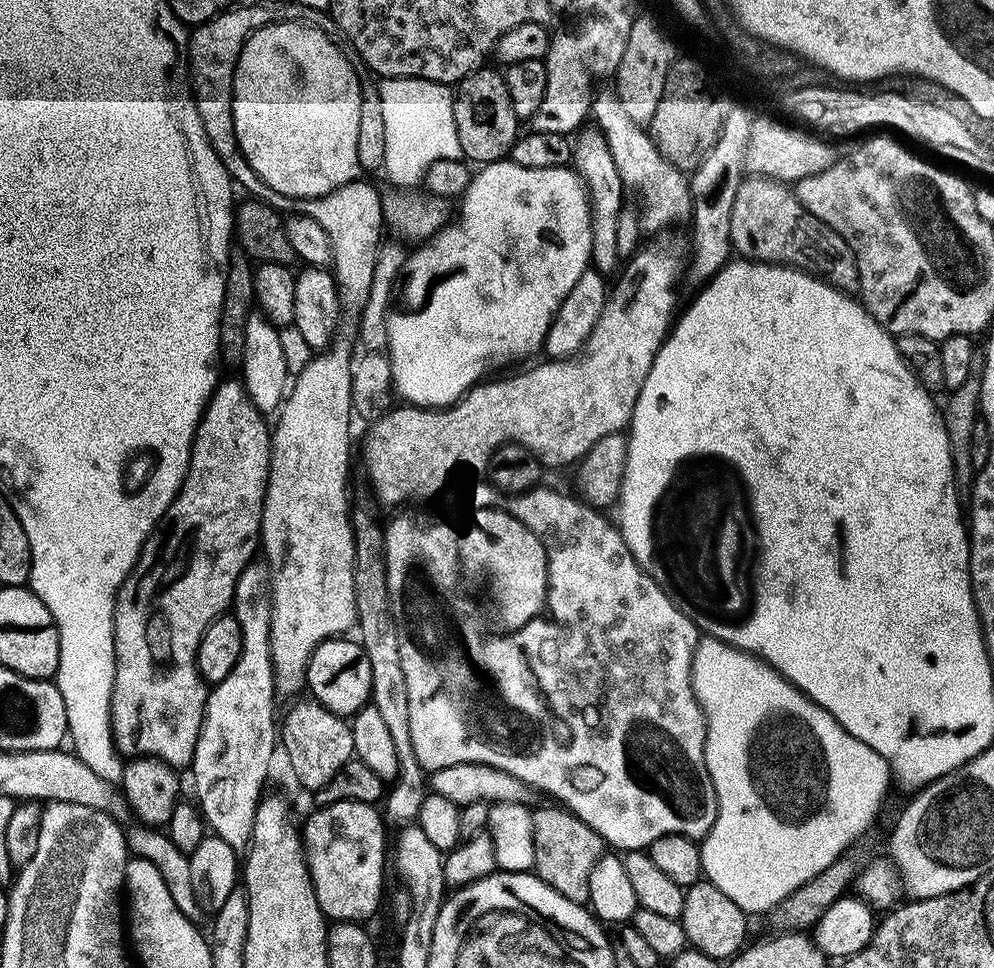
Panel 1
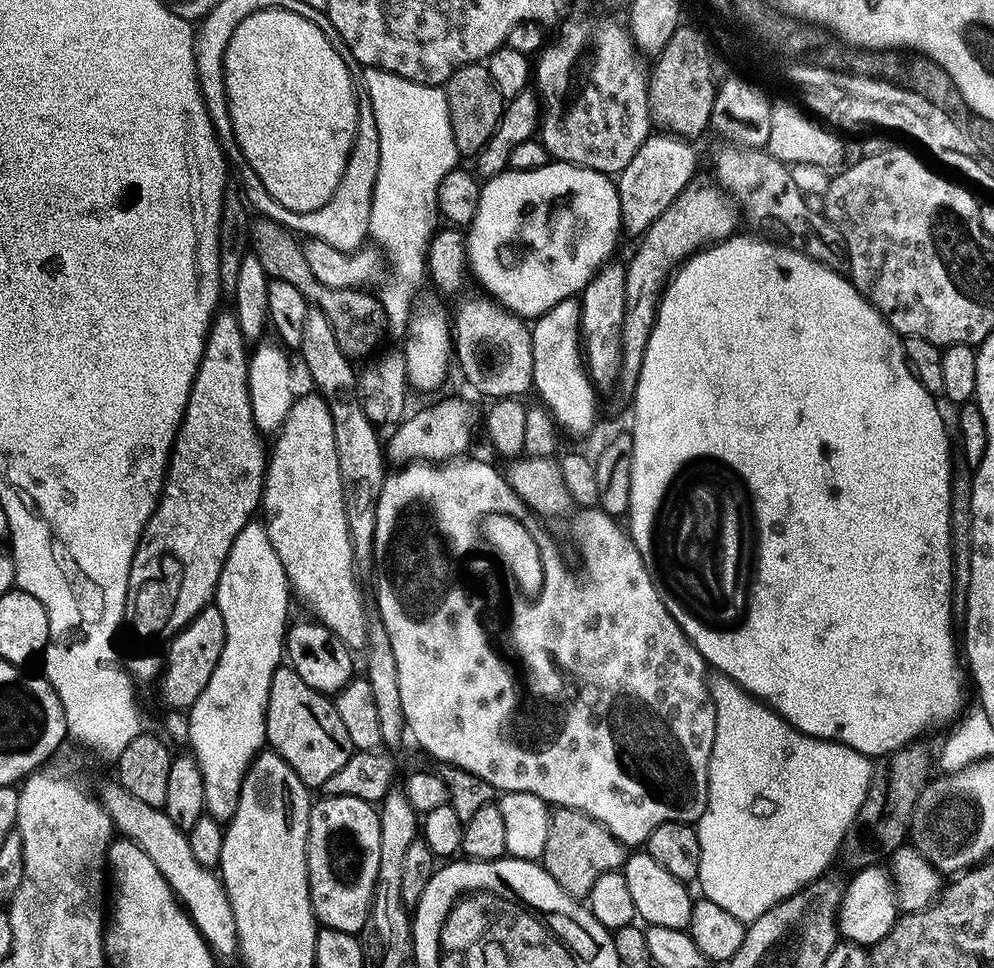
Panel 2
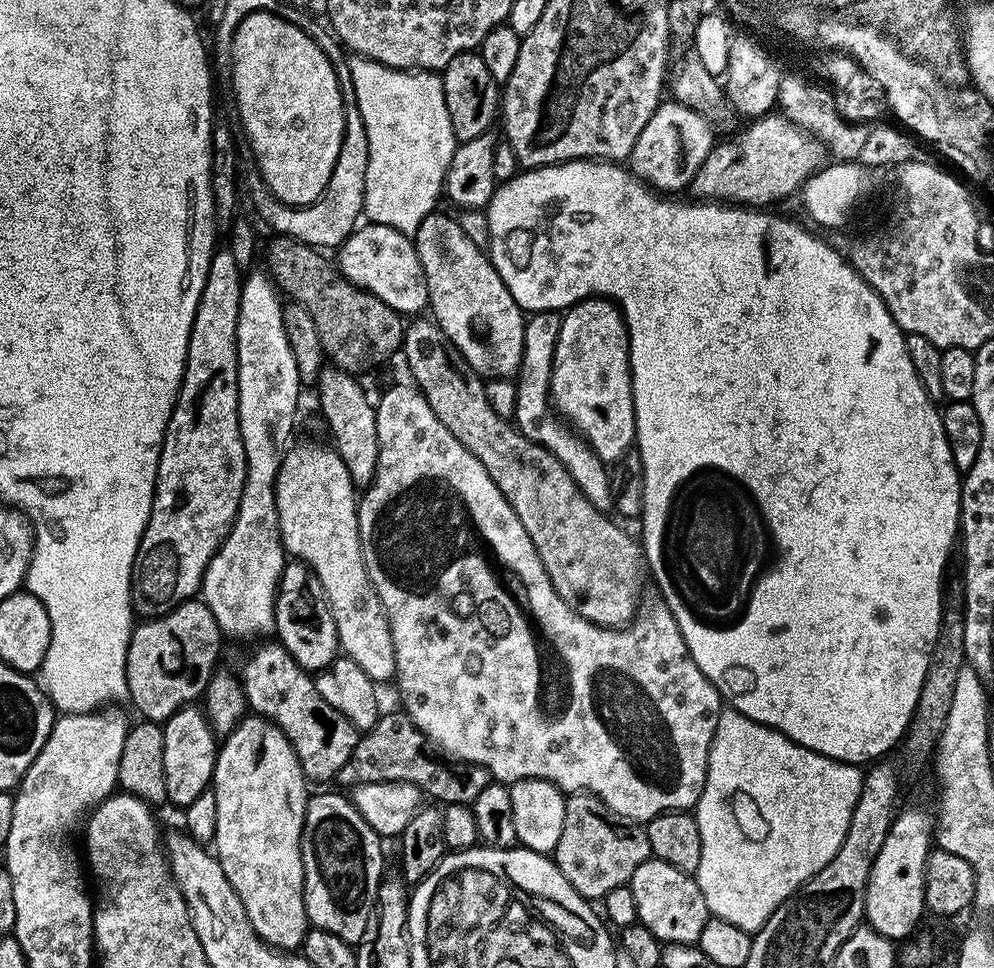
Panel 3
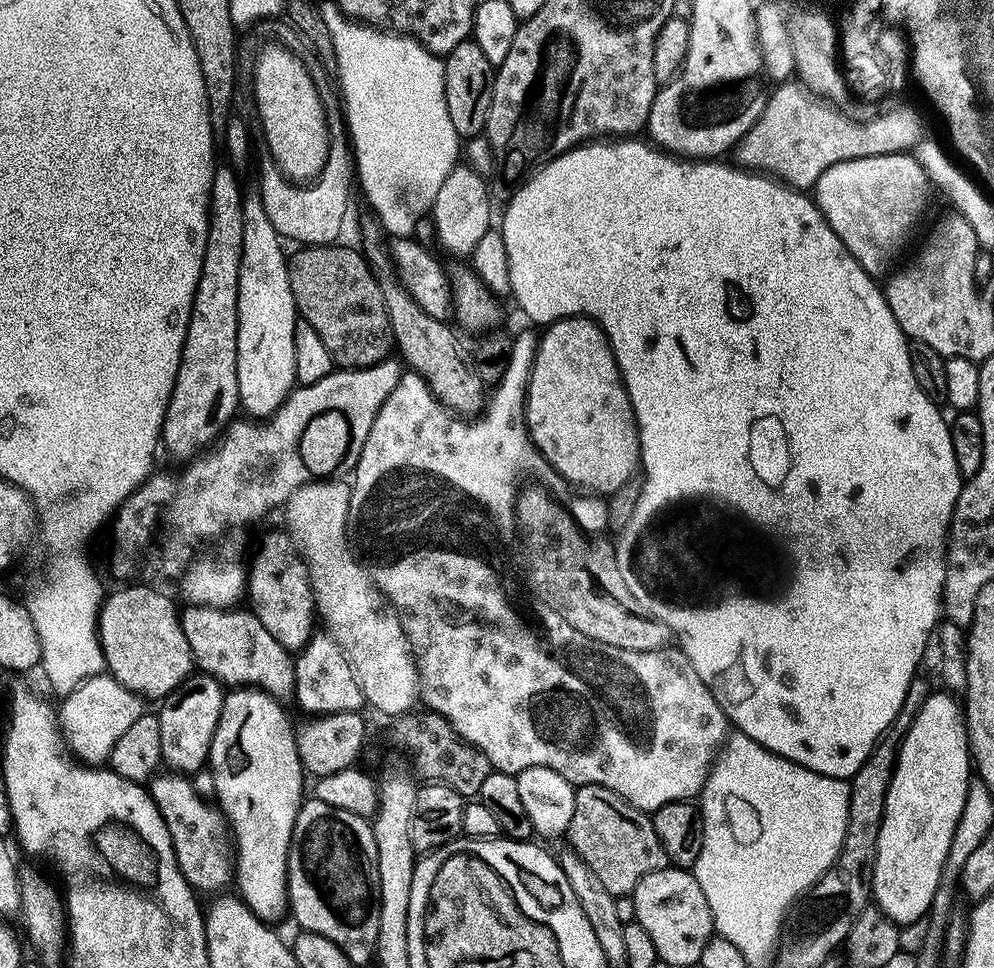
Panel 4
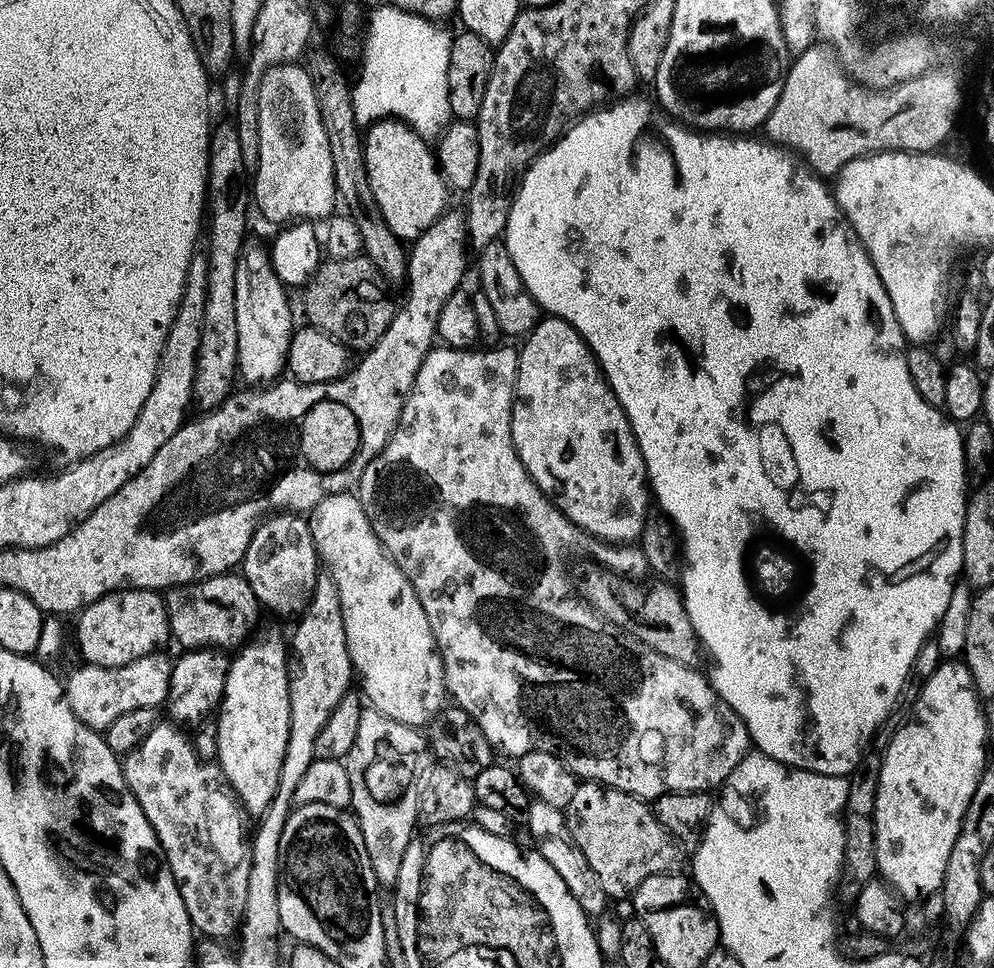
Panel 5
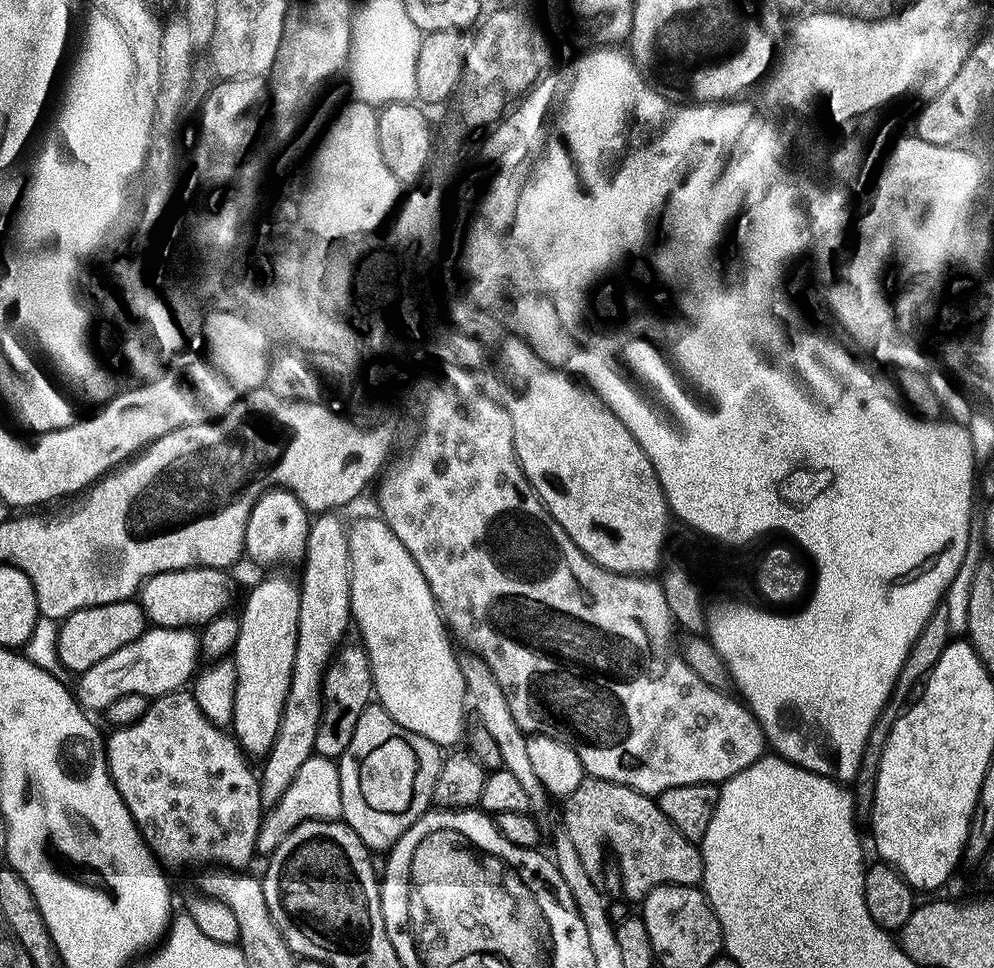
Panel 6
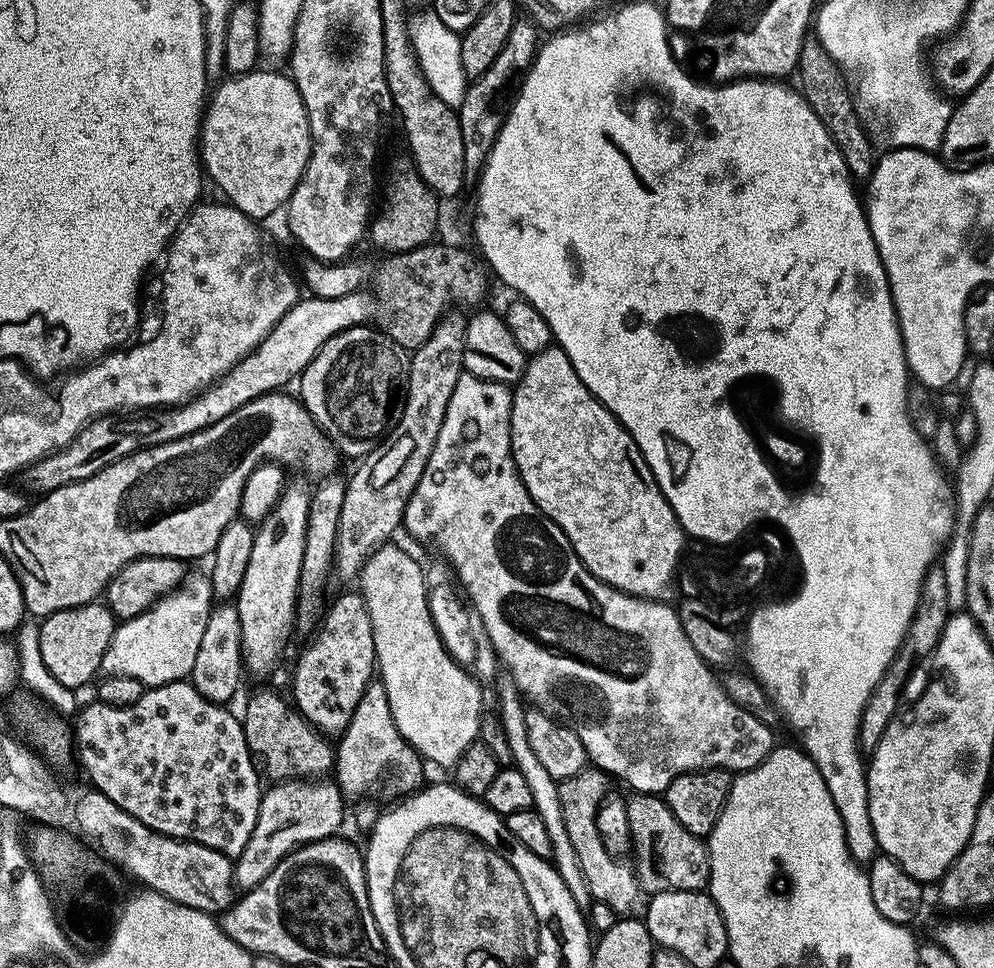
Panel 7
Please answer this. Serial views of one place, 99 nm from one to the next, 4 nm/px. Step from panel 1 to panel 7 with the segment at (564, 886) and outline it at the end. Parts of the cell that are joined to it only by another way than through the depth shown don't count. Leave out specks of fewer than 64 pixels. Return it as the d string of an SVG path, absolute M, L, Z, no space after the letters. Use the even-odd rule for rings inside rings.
M581 774L573 776L571 780L559 781L560 801L566 834L570 834L570 843L574 846L574 854L578 856L578 866L582 866L586 886L595 903L610 906L610 910L618 914L628 914L640 900L640 884L648 894L670 890L702 892L707 889L712 876L707 843L701 837L690 834L690 830L686 830L686 826L674 818L670 806L666 806L659 795L632 794L627 797L631 847L634 855L640 859L636 872L627 864L627 859L611 856L595 825L598 800L588 796L586 777Z

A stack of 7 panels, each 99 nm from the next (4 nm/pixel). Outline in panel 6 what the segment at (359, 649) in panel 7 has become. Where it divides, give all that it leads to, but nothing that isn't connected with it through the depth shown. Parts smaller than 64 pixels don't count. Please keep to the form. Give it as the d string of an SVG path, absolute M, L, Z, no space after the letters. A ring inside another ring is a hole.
M337 651L324 672L322 703L320 705L320 725L316 730L314 746L315 755L336 760L350 746L350 738L354 735L354 726L358 726L358 718L368 704L373 703L374 689L372 671L367 656L363 651Z

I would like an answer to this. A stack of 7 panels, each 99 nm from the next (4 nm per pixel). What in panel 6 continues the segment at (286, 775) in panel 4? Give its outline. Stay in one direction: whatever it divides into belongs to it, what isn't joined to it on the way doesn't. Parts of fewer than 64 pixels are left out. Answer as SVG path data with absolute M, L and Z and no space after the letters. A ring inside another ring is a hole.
M268 576L248 592L244 609L238 612L240 629L234 649L237 686L234 690L233 718L230 725L237 744L249 757L263 757L272 749L282 718L294 654L298 642L298 606L300 589L295 579Z

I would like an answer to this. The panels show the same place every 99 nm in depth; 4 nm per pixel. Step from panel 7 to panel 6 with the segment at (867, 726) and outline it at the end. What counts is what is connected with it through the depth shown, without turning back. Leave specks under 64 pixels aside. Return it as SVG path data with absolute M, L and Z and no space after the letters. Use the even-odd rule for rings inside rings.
M941 606L933 610L926 626L922 626L922 634L918 634L914 646L910 646L910 654L906 654L906 662L902 666L900 676L896 679L895 686L892 687L892 695L888 697L883 710L880 711L879 718L870 730L870 738L866 738L866 746L862 750L862 762L858 766L858 774L854 781L854 807L857 813L868 814L872 811L872 799L876 793L876 779L878 778L878 766L882 762L882 750L886 750L886 738L890 738L890 730L902 711L900 700L907 701L913 695L914 689L932 671L938 658L942 658L942 650L946 650L953 636L954 633L950 630L950 624L946 619L946 610Z

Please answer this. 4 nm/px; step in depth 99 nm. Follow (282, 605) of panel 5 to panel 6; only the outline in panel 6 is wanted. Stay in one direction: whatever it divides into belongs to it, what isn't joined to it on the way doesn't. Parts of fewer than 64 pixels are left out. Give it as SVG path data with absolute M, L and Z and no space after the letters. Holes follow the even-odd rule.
M269 488L256 497L244 535L244 552L256 564L296 564L304 558L310 513L285 488Z

